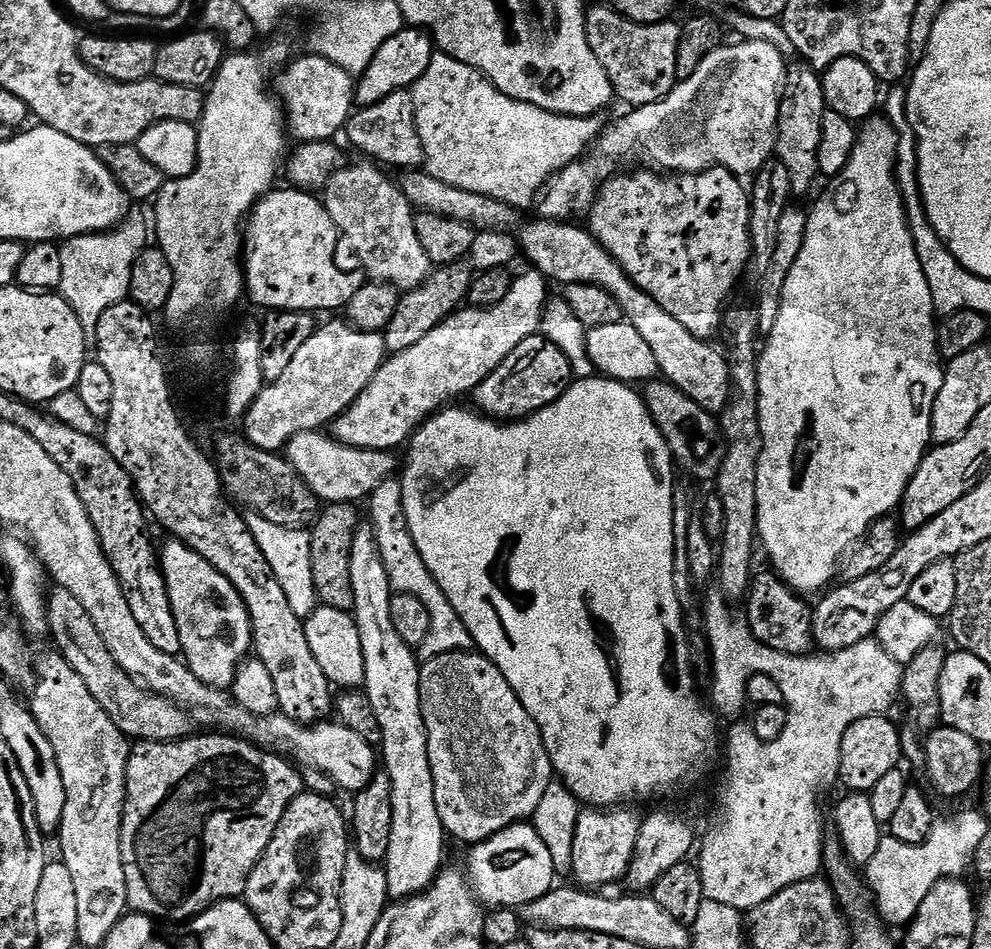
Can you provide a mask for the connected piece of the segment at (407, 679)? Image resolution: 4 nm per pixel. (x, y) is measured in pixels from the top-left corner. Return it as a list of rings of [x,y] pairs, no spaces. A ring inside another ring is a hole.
[[[361,523],[359,530],[354,534],[354,546],[350,548],[350,580],[354,590],[354,606],[351,613],[356,618],[358,638],[362,638],[362,652],[366,658],[366,695],[370,706],[374,706],[374,714],[378,714],[378,726],[382,726],[382,764],[392,780],[394,826],[390,826],[390,850],[382,865],[388,879],[388,895],[392,898],[418,896],[434,883],[445,867],[446,833],[442,818],[438,818],[438,806],[434,802],[434,778],[428,757],[428,735],[420,705],[420,664],[418,659],[416,660],[417,653],[409,648],[406,642],[402,642],[398,630],[394,630],[394,621],[390,619],[390,602],[394,593],[371,523]]]

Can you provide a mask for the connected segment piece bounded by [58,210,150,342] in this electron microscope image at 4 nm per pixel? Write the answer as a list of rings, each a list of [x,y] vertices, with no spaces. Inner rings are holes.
[[[135,210],[129,211],[114,228],[91,232],[88,236],[73,236],[60,244],[62,254],[62,282],[58,292],[78,314],[85,340],[95,341],[98,322],[110,306],[129,299],[130,274],[138,254],[150,240],[150,224]]]

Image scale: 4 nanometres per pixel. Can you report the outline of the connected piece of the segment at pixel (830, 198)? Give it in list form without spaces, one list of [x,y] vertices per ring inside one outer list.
[[[877,114],[859,125],[854,154],[850,154],[846,170],[842,170],[840,176],[831,177],[829,184],[832,185],[817,198],[816,205],[808,212],[806,242],[802,242],[802,250],[798,253],[798,262],[794,262],[794,270],[790,270],[790,278],[786,278],[786,286],[782,290],[782,310],[778,310],[774,330],[770,330],[763,341],[758,356],[762,454],[758,462],[756,530],[763,551],[765,548],[772,559],[771,567],[776,575],[797,594],[823,593],[837,579],[838,565],[867,536],[868,529],[876,521],[885,519],[891,513],[888,512],[891,508],[901,507],[904,492],[932,444],[932,411],[938,390],[942,390],[945,365],[940,355],[940,343],[936,340],[938,313],[930,294],[930,282],[926,282],[922,262],[918,262],[918,250],[908,228],[900,182],[896,179],[897,154],[896,128],[883,115]]]

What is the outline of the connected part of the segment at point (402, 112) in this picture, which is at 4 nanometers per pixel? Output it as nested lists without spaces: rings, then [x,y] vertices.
[[[405,90],[390,94],[386,98],[382,98],[382,102],[374,102],[374,106],[366,106],[365,108],[357,107],[347,122],[347,136],[349,142],[358,151],[365,152],[368,155],[365,157],[377,165],[387,166],[389,169],[400,168],[399,170],[423,169],[424,147],[422,146],[422,138],[418,138],[418,122],[414,114],[414,102],[412,101],[411,91]]]

